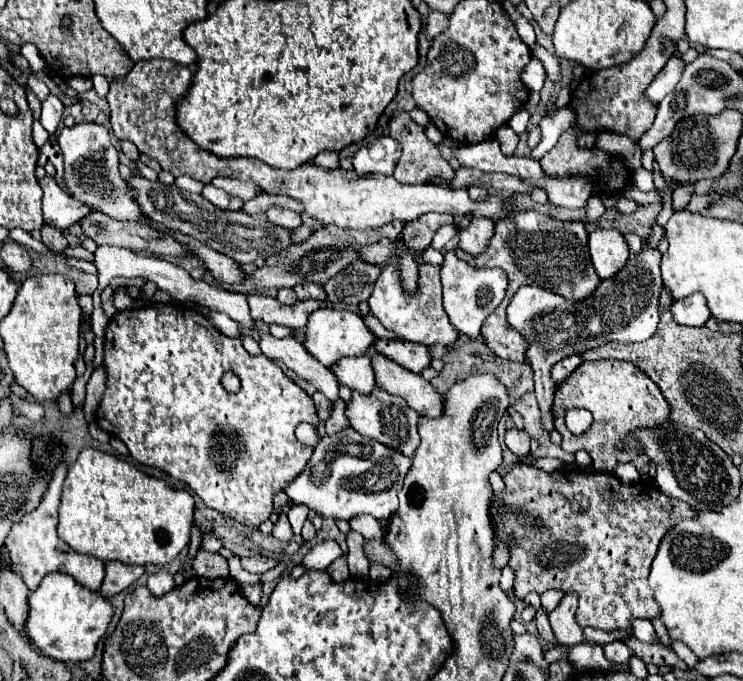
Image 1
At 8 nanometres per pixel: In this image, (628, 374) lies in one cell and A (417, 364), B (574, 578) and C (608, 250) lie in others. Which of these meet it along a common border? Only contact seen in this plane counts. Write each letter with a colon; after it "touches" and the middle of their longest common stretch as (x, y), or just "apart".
A: apart
B: touches (602, 471)
C: apart

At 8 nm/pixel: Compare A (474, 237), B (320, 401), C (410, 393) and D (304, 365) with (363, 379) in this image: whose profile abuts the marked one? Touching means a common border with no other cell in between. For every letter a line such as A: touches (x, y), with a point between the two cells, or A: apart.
A: apart
B: apart
C: touches (372, 369)
D: touches (335, 376)

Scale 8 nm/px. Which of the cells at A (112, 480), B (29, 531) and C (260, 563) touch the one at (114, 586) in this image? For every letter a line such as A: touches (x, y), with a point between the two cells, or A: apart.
A: touches (124, 562)
B: touches (103, 576)
C: apart

